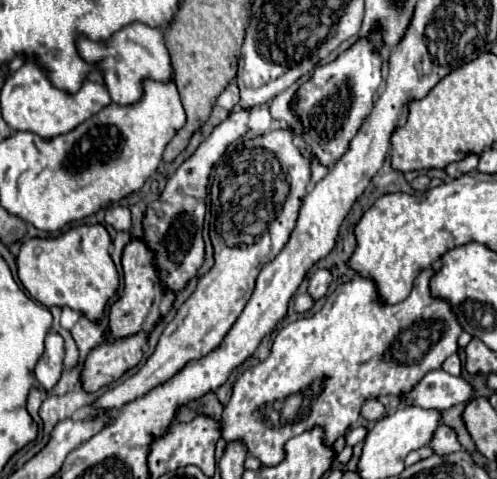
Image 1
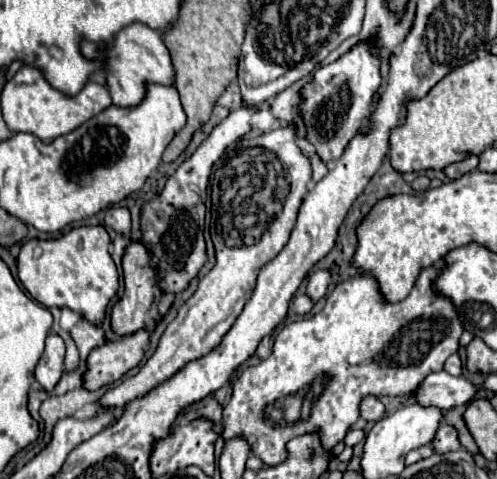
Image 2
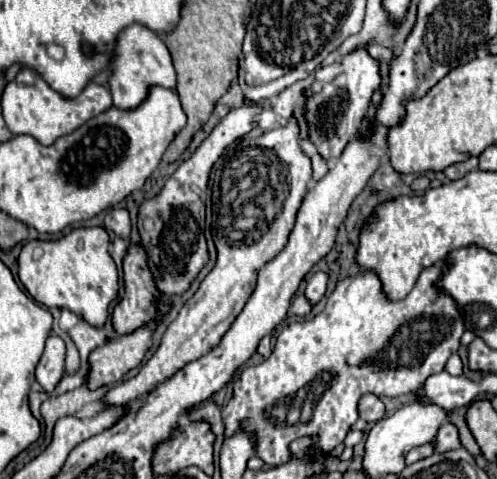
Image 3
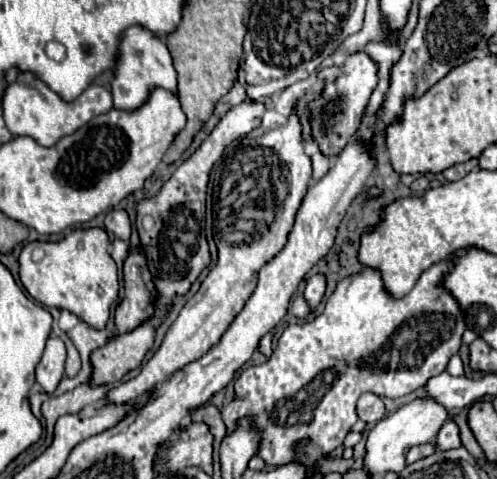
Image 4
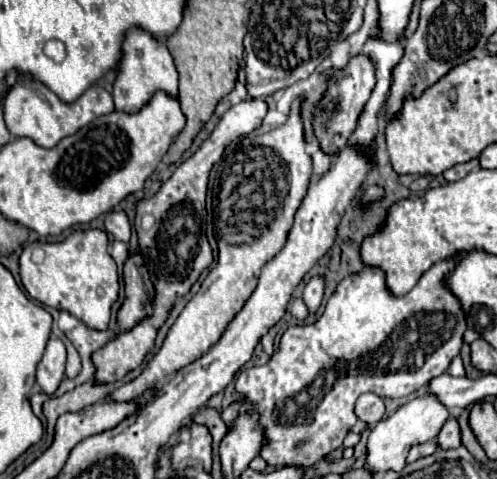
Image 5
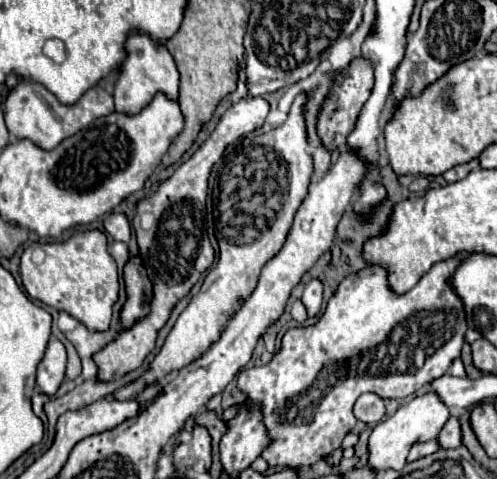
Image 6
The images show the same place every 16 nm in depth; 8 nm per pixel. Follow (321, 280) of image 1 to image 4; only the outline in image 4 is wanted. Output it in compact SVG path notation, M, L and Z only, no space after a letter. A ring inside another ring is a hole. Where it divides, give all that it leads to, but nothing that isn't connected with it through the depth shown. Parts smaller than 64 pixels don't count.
M318 272L318 274L310 276L310 280L306 284L306 290L304 290L304 298L306 298L306 302L310 304L312 310L320 304L324 292L326 292L326 274Z

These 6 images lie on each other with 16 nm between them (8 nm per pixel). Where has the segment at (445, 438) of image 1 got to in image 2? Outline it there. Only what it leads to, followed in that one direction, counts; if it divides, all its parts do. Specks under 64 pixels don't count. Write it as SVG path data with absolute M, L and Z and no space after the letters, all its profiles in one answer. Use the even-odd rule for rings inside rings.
M440 424L440 428L436 430L436 436L434 440L430 442L430 446L434 448L436 454L448 454L448 452L454 452L454 450L460 450L460 442L458 442L458 434L452 426L448 424Z

